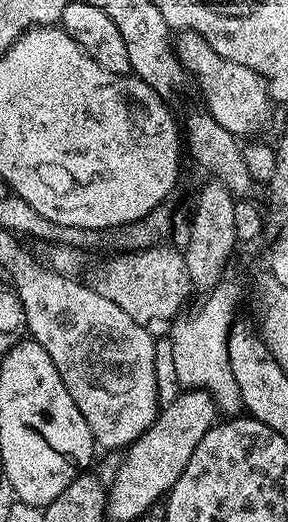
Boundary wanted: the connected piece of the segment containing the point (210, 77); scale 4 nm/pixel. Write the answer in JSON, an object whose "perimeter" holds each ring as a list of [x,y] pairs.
{"perimeter":[[[193,29],[177,32],[174,44],[178,59],[194,78],[195,87],[197,85],[204,96],[206,110],[218,121],[219,126],[238,137],[247,138],[259,134],[256,132],[263,127],[264,120],[268,117],[268,105],[270,106],[268,82],[250,67],[242,67],[242,63],[234,63],[218,55],[218,51],[214,51],[214,47],[210,47],[210,43],[206,43],[206,39]]]}

